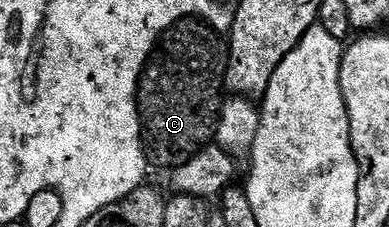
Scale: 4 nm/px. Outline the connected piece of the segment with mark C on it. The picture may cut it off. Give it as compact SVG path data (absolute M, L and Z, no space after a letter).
M197 18L179 19L160 37L160 42L138 81L138 119L142 122L142 142L146 158L158 167L173 169L188 165L205 147L215 142L218 115L226 91L228 43L209 23Z

